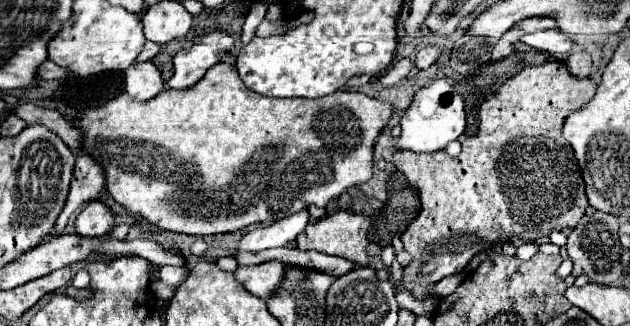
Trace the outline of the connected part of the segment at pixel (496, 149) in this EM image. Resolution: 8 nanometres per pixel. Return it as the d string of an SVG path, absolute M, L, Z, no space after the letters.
M545 62L541 66L525 66L521 72L517 72L515 76L511 76L503 86L499 86L495 92L487 94L483 98L483 102L479 104L477 108L477 122L479 122L479 130L477 134L463 134L459 138L461 142L461 154L459 156L449 156L447 150L441 150L441 152L435 152L435 154L417 154L417 152L403 152L403 150L397 150L393 154L393 166L403 172L405 180L411 184L411 188L417 190L419 194L419 202L421 202L421 212L419 216L407 226L407 230L403 232L403 244L405 244L405 250L413 256L411 264L405 266L405 274L403 274L403 280L405 280L405 288L409 292L413 292L417 298L423 298L427 296L427 286L429 284L435 284L439 282L441 278L449 276L449 274L457 274L461 272L467 262L477 254L477 252L483 252L487 248L491 248L493 244L497 242L503 242L503 240L513 240L513 238L519 238L523 242L535 242L539 238L545 238L549 236L553 230L573 230L577 226L577 222L583 218L585 214L585 208L589 206L587 204L587 196L585 196L585 182L581 178L581 170L577 166L577 160L575 160L575 154L573 154L573 148L569 146L569 142L563 138L561 134L561 126L563 126L563 120L565 116L571 112L571 110L579 110L581 106L585 106L593 94L597 90L597 82L593 78L575 78L567 64L565 62Z

